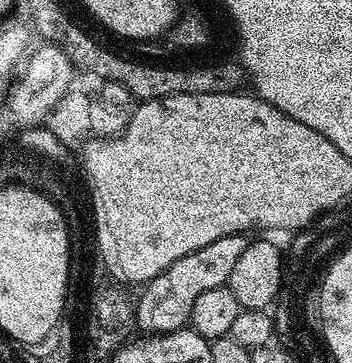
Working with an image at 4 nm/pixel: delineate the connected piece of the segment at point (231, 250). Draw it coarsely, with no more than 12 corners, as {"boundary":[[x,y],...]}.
{"boundary":[[231,234],[174,260],[139,295],[152,336],[185,329],[202,292],[225,285],[246,245]]}

